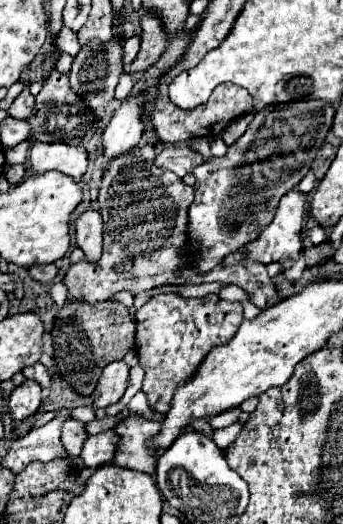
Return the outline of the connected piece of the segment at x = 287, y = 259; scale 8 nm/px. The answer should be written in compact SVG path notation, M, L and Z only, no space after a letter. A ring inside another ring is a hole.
M292 188L290 192L286 192L280 198L280 204L276 208L276 214L272 218L272 222L268 226L264 226L258 234L256 240L252 240L250 244L244 246L244 254L242 254L242 264L244 262L262 262L262 264L270 264L270 262L278 262L284 268L288 268L290 264L294 264L298 260L298 252L302 248L302 222L304 222L304 214L306 214L306 200L308 194Z

